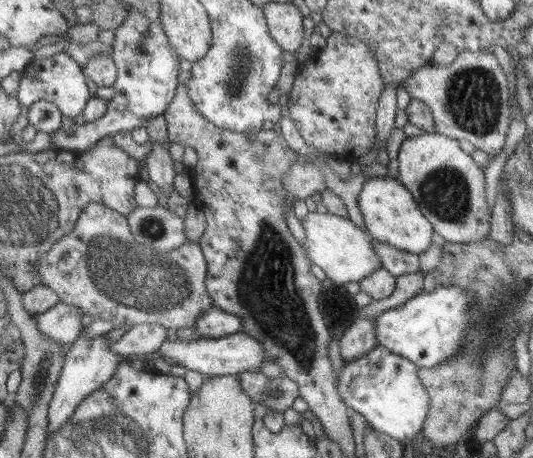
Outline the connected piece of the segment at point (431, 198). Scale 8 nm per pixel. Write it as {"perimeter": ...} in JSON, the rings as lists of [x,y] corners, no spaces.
{"perimeter":[[[431,132],[405,137],[398,149],[398,181],[412,194],[421,214],[431,223],[432,230],[450,243],[474,243],[487,238],[491,212],[487,209],[484,193],[484,171],[457,145],[457,140]]]}

